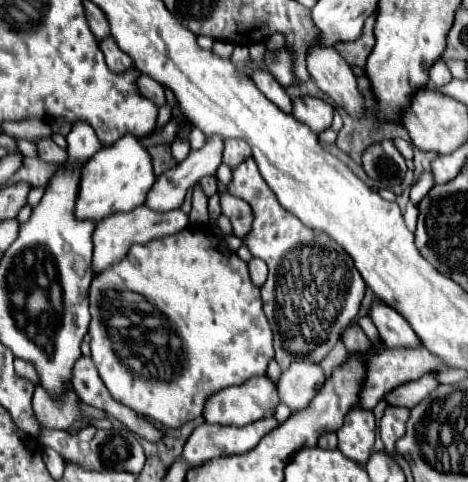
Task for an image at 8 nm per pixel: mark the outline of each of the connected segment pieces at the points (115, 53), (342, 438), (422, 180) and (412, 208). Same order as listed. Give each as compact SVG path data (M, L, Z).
M108 37L106 41L100 43L100 49L104 53L104 59L106 59L106 65L110 67L110 71L114 73L126 73L126 69L134 69L134 61L128 53L124 53L116 41L112 37Z
M354 407L346 419L342 429L338 429L338 449L344 457L356 461L358 465L366 465L372 455L376 437L376 421L374 413L362 407Z
M432 171L422 173L422 175L416 179L416 183L412 185L410 199L412 199L414 203L418 203L418 201L420 201L432 187L434 187L434 173L432 173Z
M408 201L408 205L406 205L406 211L404 211L404 221L406 221L406 225L408 225L408 229L410 231L414 231L416 229L418 219L418 207L412 203L412 201Z

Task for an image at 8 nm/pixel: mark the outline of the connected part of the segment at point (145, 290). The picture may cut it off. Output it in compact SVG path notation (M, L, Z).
M186 227L174 235L166 235L166 237L148 241L144 245L132 245L122 261L106 267L102 273L98 273L94 277L92 287L90 287L90 315L92 315L92 321L90 321L88 333L92 337L90 347L94 353L94 365L102 377L104 385L112 393L112 397L116 401L128 405L136 413L140 413L144 417L152 417L154 421L162 423L168 429L178 429L184 423L202 417L204 405L214 393L218 393L230 385L242 385L250 377L266 375L268 361L274 357L272 331L270 331L270 325L262 311L260 289L250 281L248 265L234 251L226 249L226 245L222 245L222 241L218 241L218 235L214 235L210 229L198 227L198 231L196 231L194 227Z

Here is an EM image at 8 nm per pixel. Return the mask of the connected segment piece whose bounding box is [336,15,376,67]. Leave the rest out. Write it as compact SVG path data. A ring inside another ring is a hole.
M376 15L368 17L366 23L364 23L364 31L362 31L362 37L356 39L354 43L338 43L336 45L336 51L346 59L346 63L350 67L366 67L366 59L368 59L368 53L374 49L374 21L376 21Z

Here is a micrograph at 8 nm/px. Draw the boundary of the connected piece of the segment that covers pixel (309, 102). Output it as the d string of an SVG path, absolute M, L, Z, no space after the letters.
M300 97L294 101L294 117L314 133L322 133L332 125L334 107L316 97Z

